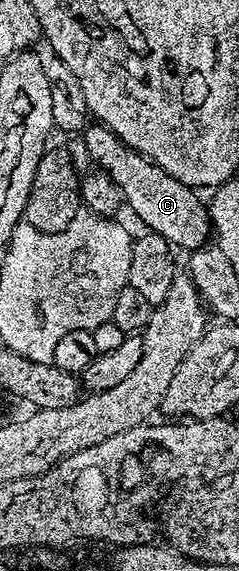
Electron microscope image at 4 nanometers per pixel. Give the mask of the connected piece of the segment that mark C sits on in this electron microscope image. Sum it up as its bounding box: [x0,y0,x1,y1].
[85,123,212,251]

